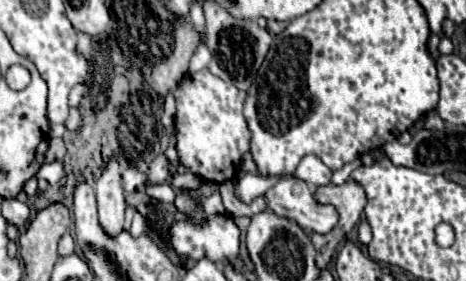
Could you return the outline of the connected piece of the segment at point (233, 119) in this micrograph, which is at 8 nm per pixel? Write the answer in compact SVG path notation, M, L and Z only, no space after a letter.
M208 69L186 75L174 91L176 97L176 151L180 165L190 173L224 183L236 177L242 155L250 149L250 131L242 115L246 93L214 77Z

